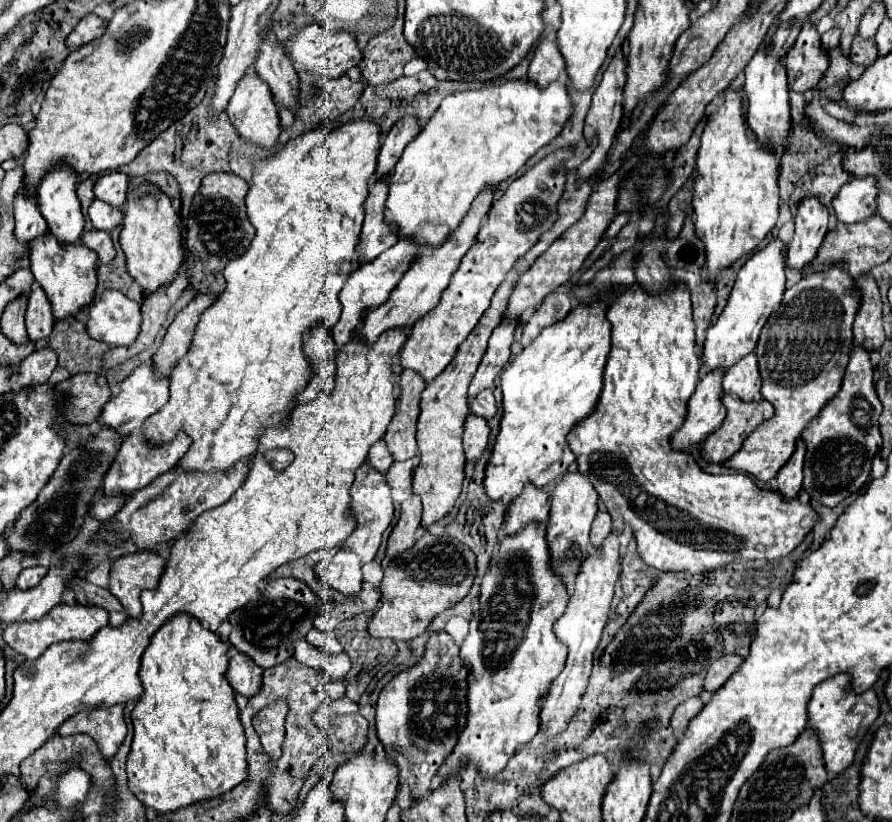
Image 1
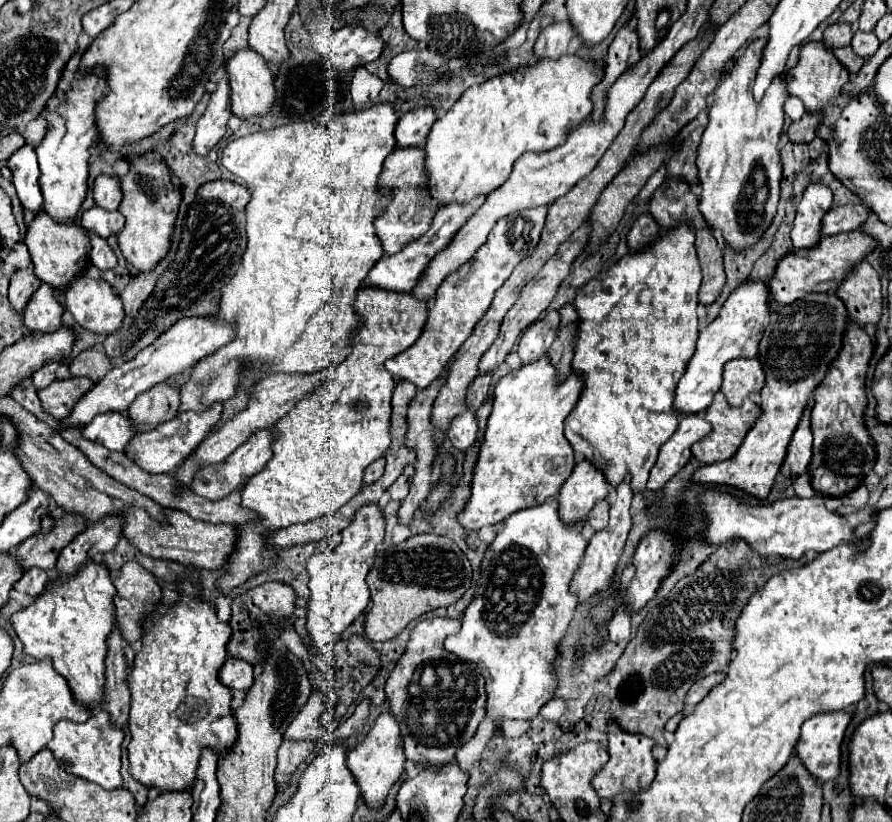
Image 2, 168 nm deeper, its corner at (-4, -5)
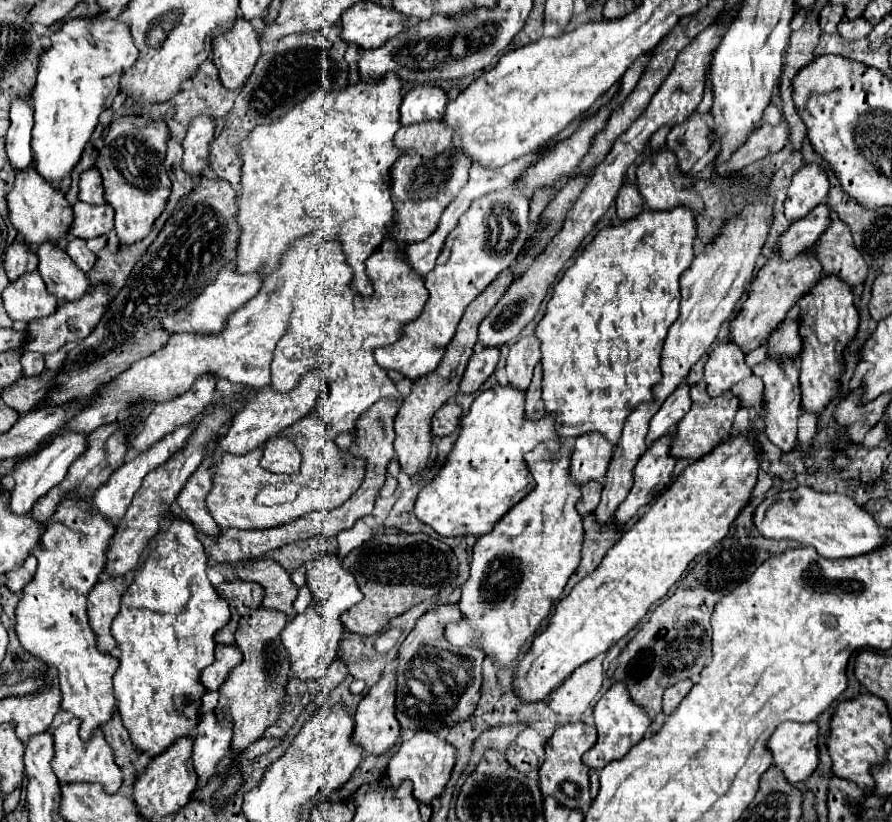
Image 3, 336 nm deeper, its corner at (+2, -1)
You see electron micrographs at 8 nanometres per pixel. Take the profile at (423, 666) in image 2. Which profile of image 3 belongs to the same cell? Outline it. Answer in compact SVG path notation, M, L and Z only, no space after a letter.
M455 605L435 607L417 619L413 631L401 643L395 659L397 669L395 715L403 731L437 733L443 727L467 721L475 713L481 691L481 663L485 655L483 651L473 647L469 649L451 647L443 639L443 627L447 623L457 623L459 619L461 611Z

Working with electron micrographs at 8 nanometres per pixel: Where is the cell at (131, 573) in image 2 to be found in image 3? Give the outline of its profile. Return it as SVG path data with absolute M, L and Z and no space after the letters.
M111 577L99 581L87 597L87 615L91 619L91 627L95 627L101 651L109 653L117 645L117 641L111 635L111 623L119 613L121 595L127 589L127 585L129 581L125 577Z

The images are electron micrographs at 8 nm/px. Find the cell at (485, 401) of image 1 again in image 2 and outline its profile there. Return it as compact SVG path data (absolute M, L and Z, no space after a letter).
M481 375L469 385L469 391L467 391L467 405L469 409L477 409L483 405L483 401L487 399L487 391L489 391L489 385L491 385L491 375Z

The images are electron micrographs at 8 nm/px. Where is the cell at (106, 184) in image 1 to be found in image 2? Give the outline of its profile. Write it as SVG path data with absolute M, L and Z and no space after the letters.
M99 175L93 183L93 197L95 197L95 205L103 209L117 209L121 203L119 179L111 175Z

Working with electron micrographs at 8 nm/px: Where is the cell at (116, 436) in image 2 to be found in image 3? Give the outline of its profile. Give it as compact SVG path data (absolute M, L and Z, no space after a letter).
M67 431L67 433L51 439L47 443L47 447L43 447L43 451L37 451L35 455L31 455L27 459L17 461L13 471L11 471L11 477L15 479L15 485L9 493L11 513L13 515L27 515L33 509L33 505L37 503L39 497L43 497L51 487L55 487L57 483L61 483L65 479L69 465L87 451L87 445L89 445L89 435L87 433Z

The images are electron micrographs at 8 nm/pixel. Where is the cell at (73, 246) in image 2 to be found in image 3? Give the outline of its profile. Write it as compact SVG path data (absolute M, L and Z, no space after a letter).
M35 167L15 173L15 185L7 195L7 201L9 201L9 221L21 233L27 247L31 247L33 251L37 251L43 243L53 243L59 247L69 237L73 223L73 209L61 191L55 191L45 179L39 179L39 175L35 175Z

